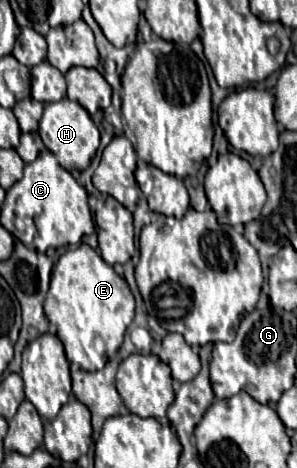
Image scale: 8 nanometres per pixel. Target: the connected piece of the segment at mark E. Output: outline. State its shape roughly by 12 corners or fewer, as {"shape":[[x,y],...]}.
{"shape":[[91,246],[53,266],[45,316],[95,372],[135,316],[125,278]]}

